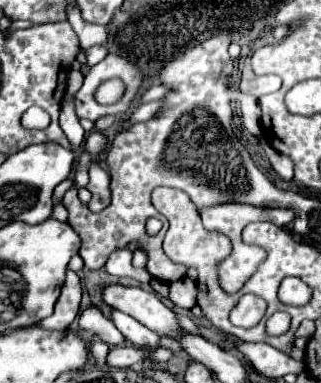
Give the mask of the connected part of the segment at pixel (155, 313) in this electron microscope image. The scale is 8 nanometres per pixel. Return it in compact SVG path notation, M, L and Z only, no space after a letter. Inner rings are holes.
M106 284L102 286L102 300L110 308L136 318L160 336L174 338L178 332L182 332L176 314L150 290L122 284Z

